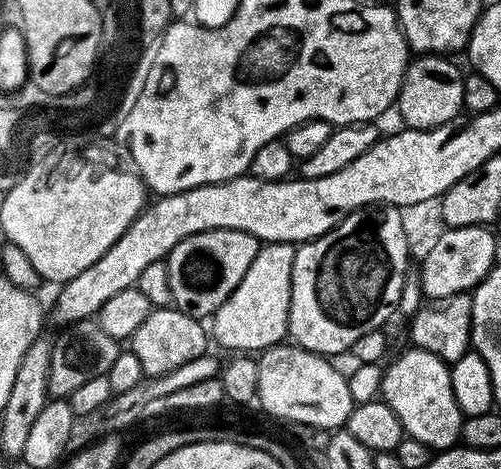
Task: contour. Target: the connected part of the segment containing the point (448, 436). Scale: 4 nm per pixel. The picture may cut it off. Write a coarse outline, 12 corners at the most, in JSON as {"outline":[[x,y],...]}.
{"outline":[[408,349],[380,397],[408,437],[456,447],[463,415],[449,366]]}

